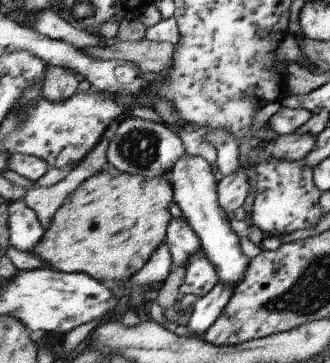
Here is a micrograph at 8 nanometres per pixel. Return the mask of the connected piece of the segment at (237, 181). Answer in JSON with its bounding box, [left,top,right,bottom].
[217,168,248,213]

